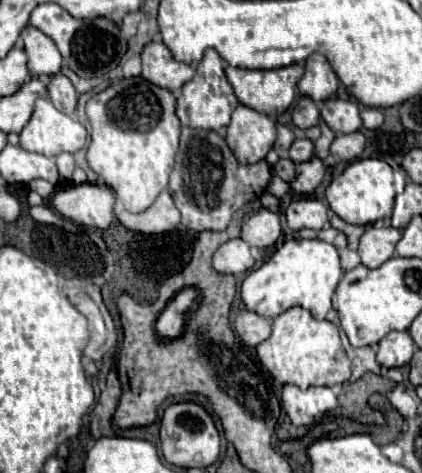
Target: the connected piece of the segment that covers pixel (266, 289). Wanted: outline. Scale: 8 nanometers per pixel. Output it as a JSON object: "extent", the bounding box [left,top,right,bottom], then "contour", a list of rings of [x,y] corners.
{"extent":[240,239,344,319],"contour":[[[292,239],[286,241],[272,255],[270,261],[266,261],[244,279],[240,287],[240,297],[246,309],[256,311],[266,319],[274,319],[294,305],[308,309],[316,319],[324,319],[326,313],[332,309],[332,295],[342,273],[344,269],[340,265],[340,255],[332,243],[320,239]]]}

